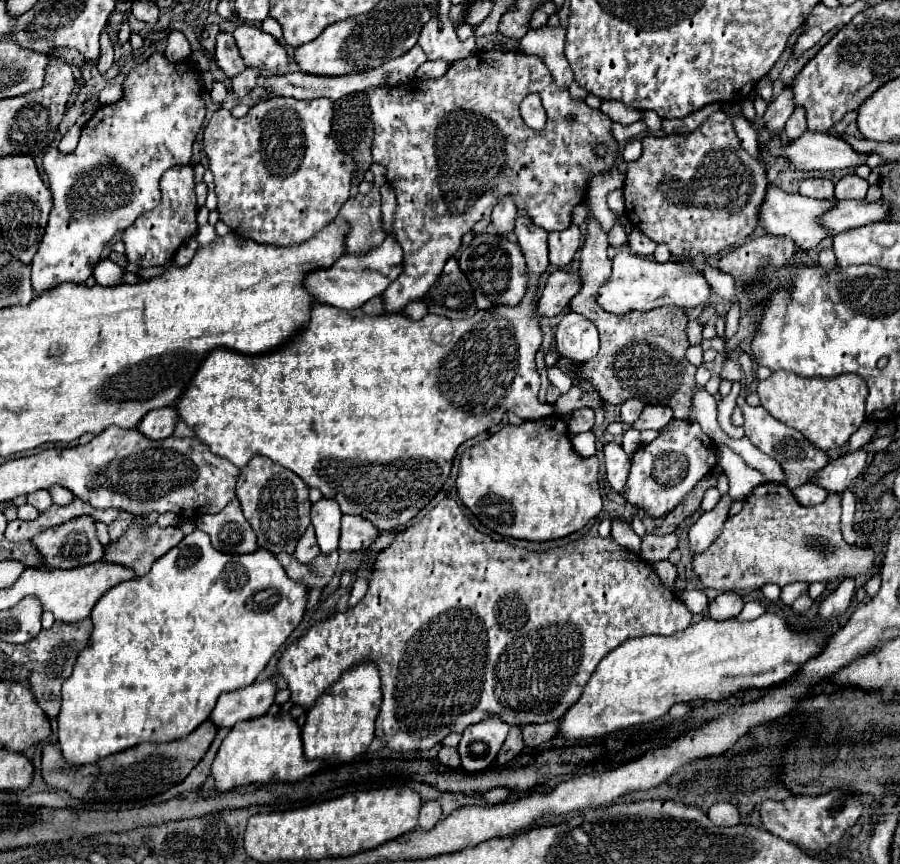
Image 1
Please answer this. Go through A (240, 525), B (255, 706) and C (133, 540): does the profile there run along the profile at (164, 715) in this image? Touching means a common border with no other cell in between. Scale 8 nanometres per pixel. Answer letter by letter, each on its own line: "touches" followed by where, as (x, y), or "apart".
A: touches (220, 550)
B: touches (226, 692)
C: touches (161, 556)

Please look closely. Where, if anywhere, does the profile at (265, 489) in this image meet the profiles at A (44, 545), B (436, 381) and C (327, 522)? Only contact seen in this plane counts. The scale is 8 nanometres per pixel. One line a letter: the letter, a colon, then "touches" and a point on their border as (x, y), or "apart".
A: apart
B: touches (281, 466)
C: touches (310, 513)

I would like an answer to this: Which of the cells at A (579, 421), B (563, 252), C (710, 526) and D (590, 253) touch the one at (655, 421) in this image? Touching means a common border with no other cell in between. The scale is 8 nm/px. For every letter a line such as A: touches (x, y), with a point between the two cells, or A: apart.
A: apart
B: apart
C: apart
D: touches (662, 405)

